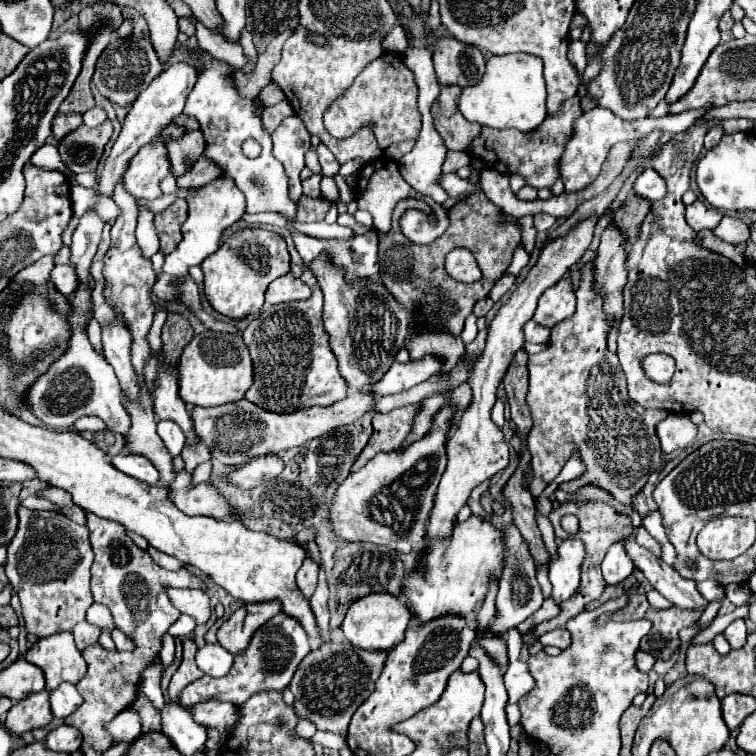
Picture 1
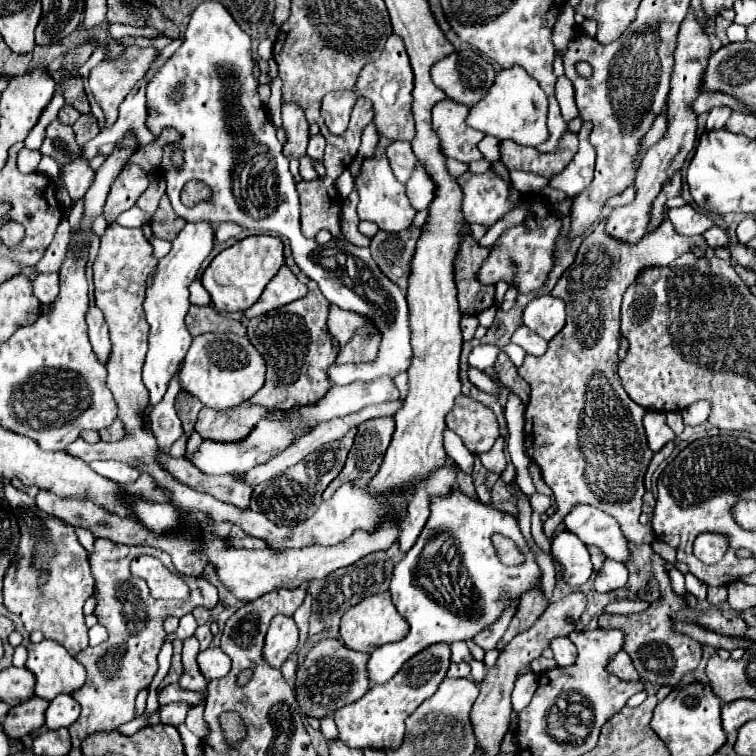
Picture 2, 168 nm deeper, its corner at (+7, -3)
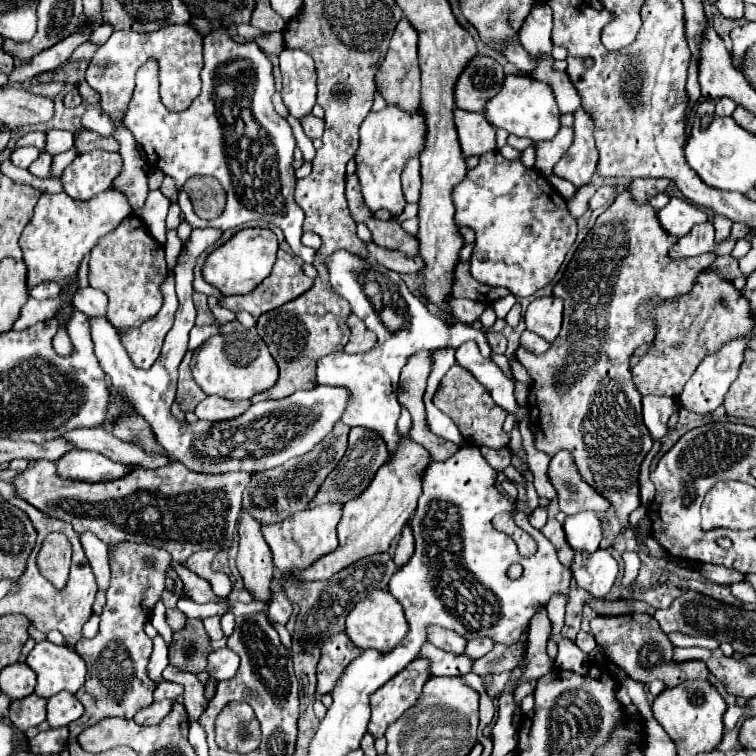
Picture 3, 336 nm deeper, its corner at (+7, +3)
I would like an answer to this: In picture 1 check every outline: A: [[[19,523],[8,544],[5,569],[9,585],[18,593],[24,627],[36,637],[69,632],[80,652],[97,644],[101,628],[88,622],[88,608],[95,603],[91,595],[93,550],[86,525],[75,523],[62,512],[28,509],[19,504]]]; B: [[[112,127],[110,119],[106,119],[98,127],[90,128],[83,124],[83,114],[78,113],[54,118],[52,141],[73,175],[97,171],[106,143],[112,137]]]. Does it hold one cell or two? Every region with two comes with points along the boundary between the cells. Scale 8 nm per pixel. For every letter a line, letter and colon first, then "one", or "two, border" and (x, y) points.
A: one
B: two, border (83, 124), (71, 130), (56, 143)

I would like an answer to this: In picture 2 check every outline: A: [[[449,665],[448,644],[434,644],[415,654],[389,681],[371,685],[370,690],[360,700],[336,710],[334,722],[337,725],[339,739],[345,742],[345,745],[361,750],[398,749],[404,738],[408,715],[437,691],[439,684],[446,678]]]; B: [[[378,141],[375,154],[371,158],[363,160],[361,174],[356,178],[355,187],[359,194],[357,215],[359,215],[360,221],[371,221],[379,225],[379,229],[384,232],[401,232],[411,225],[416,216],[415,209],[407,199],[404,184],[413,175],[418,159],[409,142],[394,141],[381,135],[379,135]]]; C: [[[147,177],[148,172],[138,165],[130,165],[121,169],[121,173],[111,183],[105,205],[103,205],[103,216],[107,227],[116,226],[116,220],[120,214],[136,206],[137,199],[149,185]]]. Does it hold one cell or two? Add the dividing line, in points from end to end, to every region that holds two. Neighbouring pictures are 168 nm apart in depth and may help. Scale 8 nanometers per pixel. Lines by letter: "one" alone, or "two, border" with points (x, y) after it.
A: one
B: two, border (393, 140), (386, 149), (386, 155), (394, 176), (403, 185)
C: one

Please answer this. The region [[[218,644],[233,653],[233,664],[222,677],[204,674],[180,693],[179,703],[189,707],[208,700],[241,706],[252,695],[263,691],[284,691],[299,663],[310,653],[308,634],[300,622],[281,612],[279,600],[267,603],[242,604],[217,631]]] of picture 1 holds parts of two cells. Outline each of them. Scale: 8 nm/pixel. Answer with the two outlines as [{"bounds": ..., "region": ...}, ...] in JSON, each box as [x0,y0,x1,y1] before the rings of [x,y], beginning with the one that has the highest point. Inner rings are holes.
[{"bounds":[218,600,280,654],"region":[[[279,600],[242,604],[218,629],[218,644],[230,653],[239,654],[248,645],[256,630],[280,612]]]},{"bounds":[179,612,311,707],"region":[[[280,612],[256,630],[243,651],[233,654],[233,664],[226,675],[212,677],[204,674],[181,691],[179,703],[191,707],[208,700],[216,700],[241,706],[256,693],[275,691],[282,694],[289,686],[299,663],[311,652],[308,640],[308,634],[300,622]]]}]

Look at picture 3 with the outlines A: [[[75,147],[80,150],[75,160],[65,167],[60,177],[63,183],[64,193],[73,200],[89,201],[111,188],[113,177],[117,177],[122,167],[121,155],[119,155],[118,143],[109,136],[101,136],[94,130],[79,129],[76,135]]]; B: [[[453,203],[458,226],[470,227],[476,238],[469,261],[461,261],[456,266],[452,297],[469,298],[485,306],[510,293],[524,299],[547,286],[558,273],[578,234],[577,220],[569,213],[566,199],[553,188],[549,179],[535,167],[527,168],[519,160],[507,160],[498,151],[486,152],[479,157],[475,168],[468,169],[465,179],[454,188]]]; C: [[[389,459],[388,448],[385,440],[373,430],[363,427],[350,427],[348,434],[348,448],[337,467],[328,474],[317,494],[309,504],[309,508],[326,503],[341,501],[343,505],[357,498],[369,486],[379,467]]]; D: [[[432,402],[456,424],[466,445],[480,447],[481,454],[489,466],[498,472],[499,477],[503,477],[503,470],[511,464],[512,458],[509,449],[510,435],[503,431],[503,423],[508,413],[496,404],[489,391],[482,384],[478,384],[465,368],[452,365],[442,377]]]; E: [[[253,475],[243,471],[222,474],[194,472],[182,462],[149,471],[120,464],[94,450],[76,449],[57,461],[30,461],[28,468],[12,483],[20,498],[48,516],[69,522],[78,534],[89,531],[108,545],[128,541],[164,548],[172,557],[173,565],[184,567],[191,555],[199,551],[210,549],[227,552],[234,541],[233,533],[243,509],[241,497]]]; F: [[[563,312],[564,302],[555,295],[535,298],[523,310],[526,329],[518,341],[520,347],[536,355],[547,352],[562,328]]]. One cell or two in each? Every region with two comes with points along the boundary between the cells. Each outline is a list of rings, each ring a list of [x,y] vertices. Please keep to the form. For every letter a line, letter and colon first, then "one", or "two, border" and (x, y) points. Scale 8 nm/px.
A: two, border (80, 153), (98, 148), (117, 153)
B: two, border (468, 262), (470, 273), (474, 279), (488, 285), (502, 286), (510, 292)
C: one
D: two, border (480, 447), (494, 448), (508, 447)
E: two, border (56, 461), (56, 471), (59, 474), (68, 478), (88, 481), (115, 479), (134, 469)
F: two, border (525, 329), (534, 331), (549, 343)

